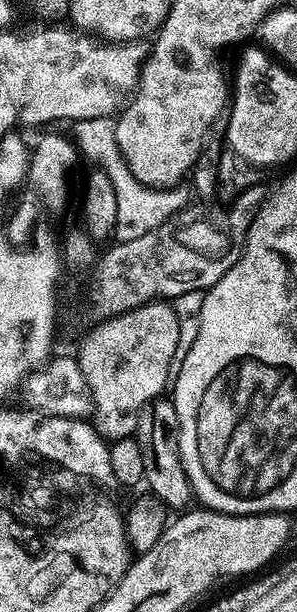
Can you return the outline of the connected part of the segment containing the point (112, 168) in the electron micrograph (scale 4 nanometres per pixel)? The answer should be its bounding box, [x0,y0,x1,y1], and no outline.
[84,120,191,241]

